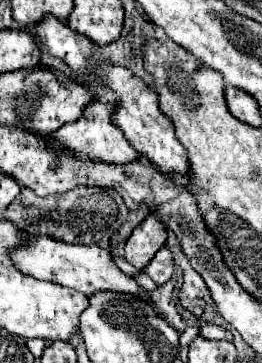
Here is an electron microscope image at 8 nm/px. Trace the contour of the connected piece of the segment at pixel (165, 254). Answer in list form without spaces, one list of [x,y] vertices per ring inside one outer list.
[[[164,245],[164,247],[154,255],[154,259],[148,263],[148,267],[144,269],[144,273],[148,273],[156,285],[164,285],[164,283],[172,277],[172,269],[174,269],[174,255],[172,255],[172,251]]]

